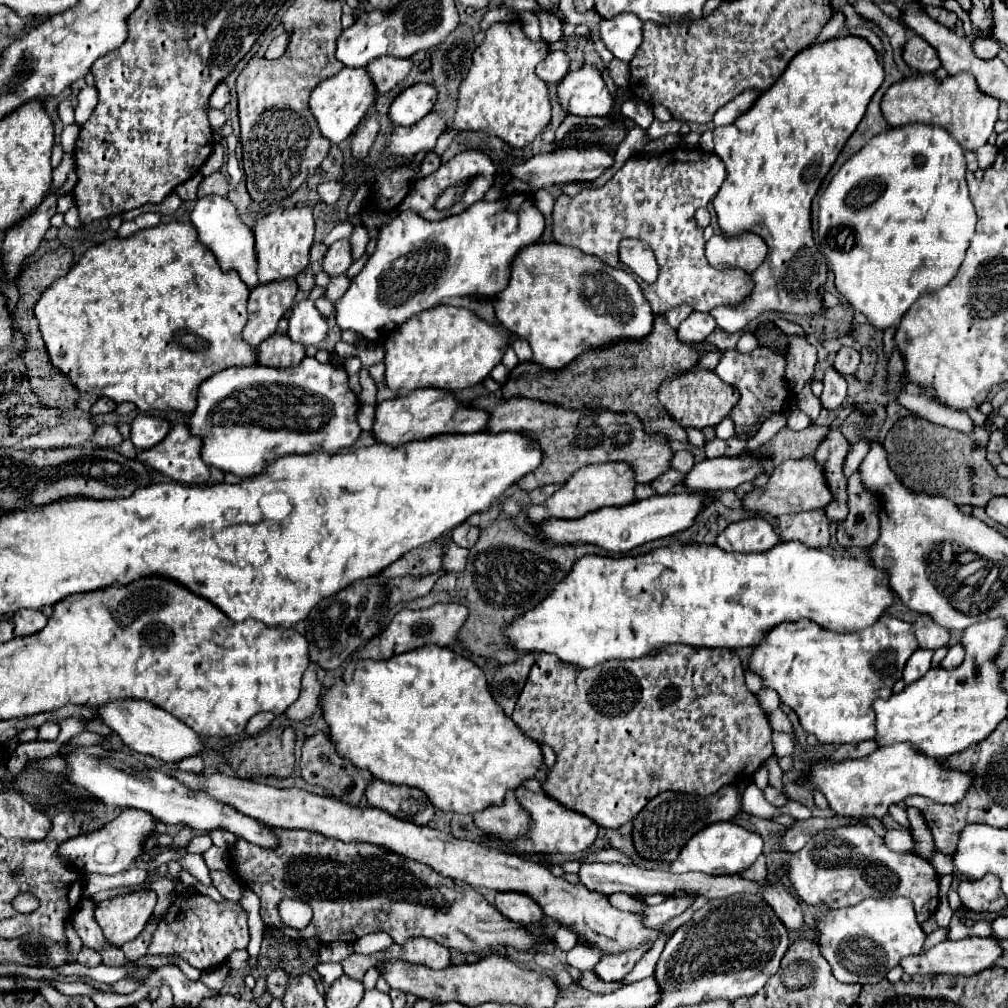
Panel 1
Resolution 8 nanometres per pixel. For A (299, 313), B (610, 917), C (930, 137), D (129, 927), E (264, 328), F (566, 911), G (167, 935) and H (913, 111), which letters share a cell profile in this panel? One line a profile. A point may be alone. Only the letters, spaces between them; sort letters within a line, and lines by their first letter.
A
B F
C
D
E
G
H

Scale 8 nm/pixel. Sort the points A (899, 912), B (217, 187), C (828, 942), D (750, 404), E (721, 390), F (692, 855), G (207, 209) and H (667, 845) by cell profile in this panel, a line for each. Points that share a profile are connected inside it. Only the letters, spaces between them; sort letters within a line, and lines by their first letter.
A C
B
D
E
F
G
H

